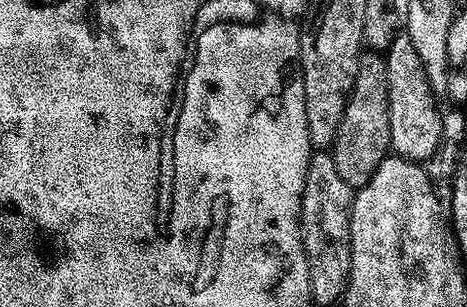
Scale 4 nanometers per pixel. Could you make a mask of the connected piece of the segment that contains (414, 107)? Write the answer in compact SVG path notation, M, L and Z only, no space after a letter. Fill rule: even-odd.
M399 35L384 50L387 65L388 83L388 120L391 128L390 148L395 154L409 161L425 163L437 151L442 142L442 114L438 109L436 94L430 88L424 67L420 63L420 55L416 55L416 47L412 39Z

